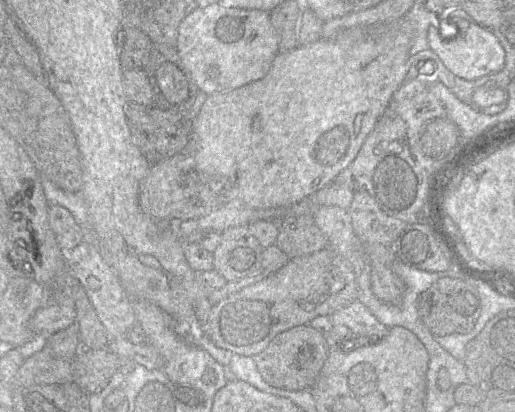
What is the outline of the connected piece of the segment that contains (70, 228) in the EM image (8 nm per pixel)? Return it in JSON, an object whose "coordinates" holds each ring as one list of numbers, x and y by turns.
{"coordinates":[[49,204,48,220,63,252,73,249,83,241,83,228,76,223,68,209]]}

